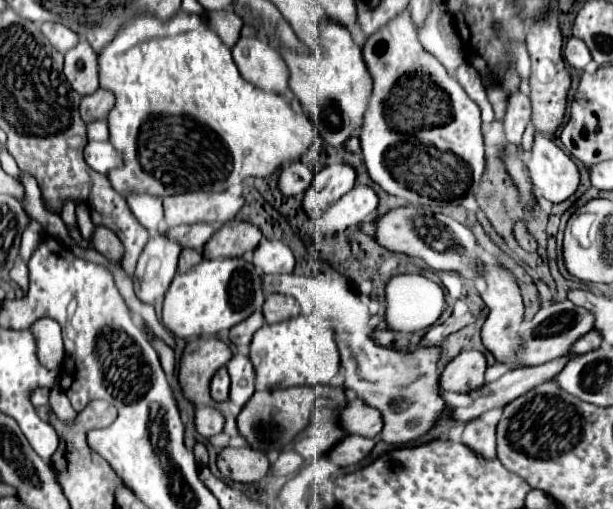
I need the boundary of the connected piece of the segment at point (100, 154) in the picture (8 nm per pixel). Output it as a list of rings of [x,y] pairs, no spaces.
[[[88,141],[84,149],[84,157],[86,157],[86,163],[102,175],[108,175],[108,171],[118,169],[124,163],[122,153],[116,151],[110,141]]]

